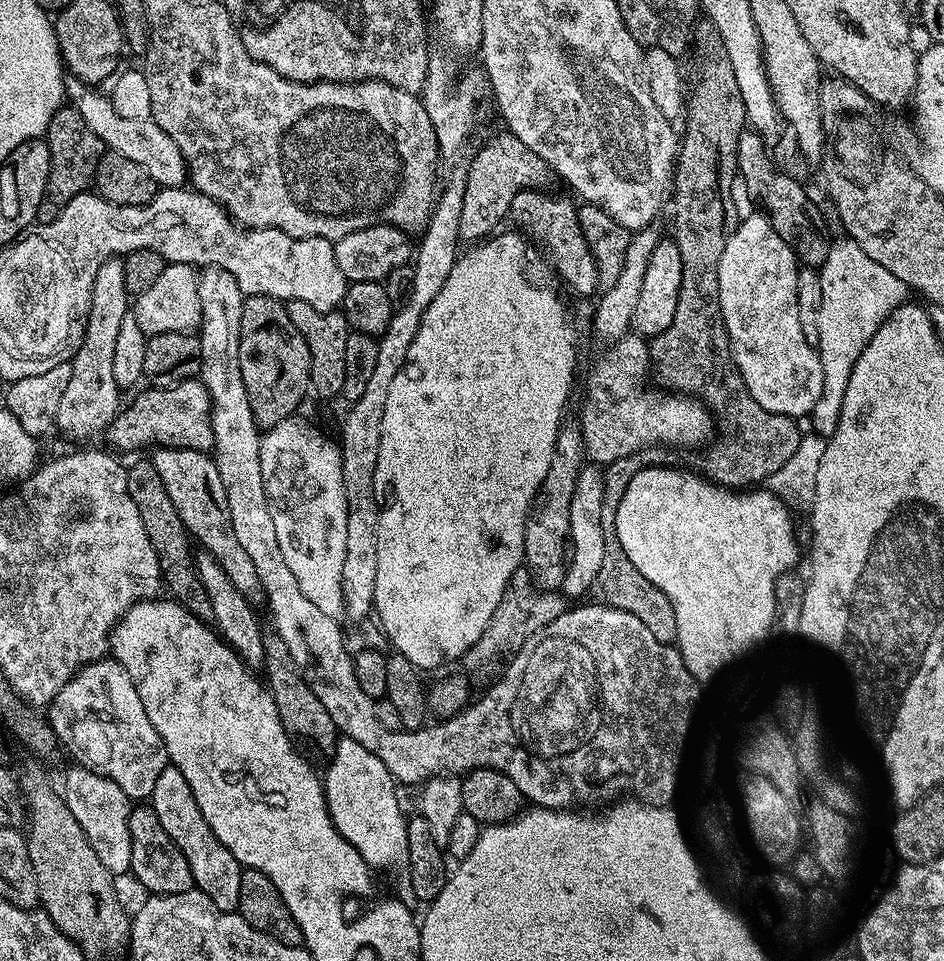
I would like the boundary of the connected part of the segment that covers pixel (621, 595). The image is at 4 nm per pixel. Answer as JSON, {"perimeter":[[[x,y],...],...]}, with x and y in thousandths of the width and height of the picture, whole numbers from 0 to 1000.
{"perimeter":[[[676,469],[639,484],[641,531],[636,537],[636,546],[641,554],[640,568],[644,573],[641,573],[638,581],[633,613],[636,612],[637,618],[640,619],[637,620],[639,627],[646,630],[647,633],[663,635],[663,639],[672,639],[672,643],[676,643],[676,647],[680,647],[680,651],[684,651],[684,656],[689,656],[689,660],[693,660],[693,664],[697,664],[697,668],[712,670],[716,664],[716,644],[714,643],[714,631],[710,631],[710,622],[706,622],[706,618],[701,618],[701,614],[697,610],[693,610],[693,606],[689,606],[689,601],[680,601],[680,597],[676,597],[676,589],[672,589],[672,585],[667,585],[667,581],[663,581],[661,574],[653,572],[656,571],[657,565],[651,555],[651,529],[655,527],[657,516],[663,514],[663,506],[667,506],[667,497],[672,497],[672,493],[676,493],[676,489],[684,486],[682,473],[681,469]]]}

